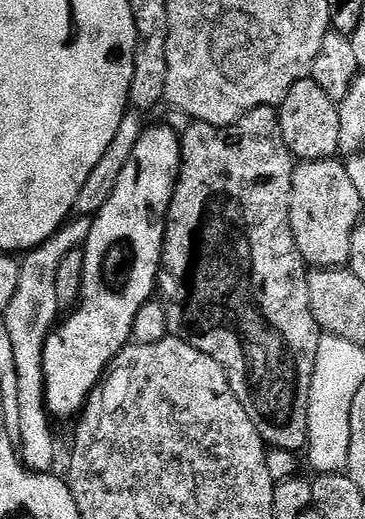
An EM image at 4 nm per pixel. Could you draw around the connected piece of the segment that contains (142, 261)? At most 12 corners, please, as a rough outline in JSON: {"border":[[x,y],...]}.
{"border":[[143,128],[46,338],[51,418],[81,414],[155,296],[177,128]]}

